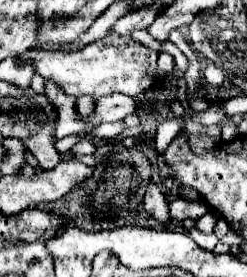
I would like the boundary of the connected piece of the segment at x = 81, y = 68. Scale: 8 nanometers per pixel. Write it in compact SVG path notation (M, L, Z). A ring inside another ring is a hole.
M106 35L100 41L94 41L78 51L44 51L44 49L28 49L22 57L18 57L16 67L32 65L34 73L46 81L54 81L66 95L82 97L90 95L94 101L104 95L124 93L124 95L140 95L144 89L158 83L156 73L158 53L146 49L142 43L136 43L130 37Z

